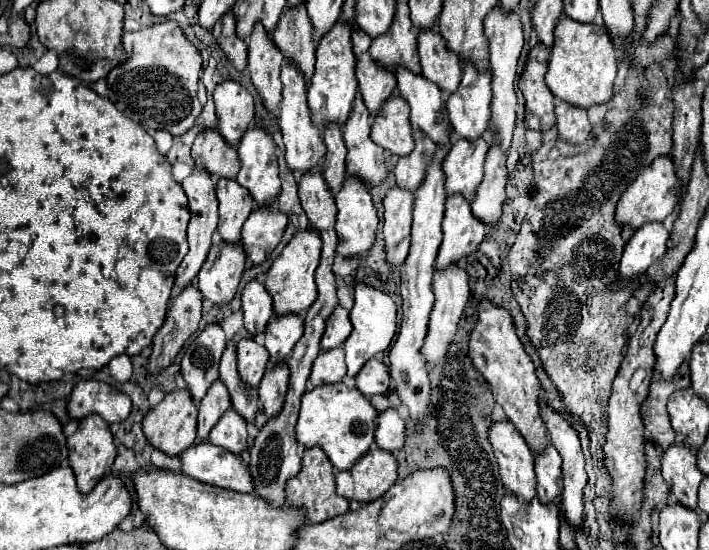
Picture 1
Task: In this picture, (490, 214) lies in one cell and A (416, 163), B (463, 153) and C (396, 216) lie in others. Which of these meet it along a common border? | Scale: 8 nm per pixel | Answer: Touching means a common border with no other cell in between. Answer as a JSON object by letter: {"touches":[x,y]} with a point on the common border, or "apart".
{"A":"apart","B":{"touches":[483,172]},"C":"apart"}

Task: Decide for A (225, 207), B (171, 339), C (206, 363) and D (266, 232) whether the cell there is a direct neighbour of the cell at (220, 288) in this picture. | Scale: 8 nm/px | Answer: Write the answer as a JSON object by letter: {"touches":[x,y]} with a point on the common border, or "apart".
{"A":{"touches":[227,241]},"B":{"touches":[199,290]},"C":"apart","D":{"touches":[244,250]}}

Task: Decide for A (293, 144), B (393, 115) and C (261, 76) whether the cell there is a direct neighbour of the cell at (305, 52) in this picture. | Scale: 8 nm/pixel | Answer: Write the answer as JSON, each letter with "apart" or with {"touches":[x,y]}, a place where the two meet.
{"A":{"touches":[298,68]},"B":"apart","C":{"touches":[277,46]}}

